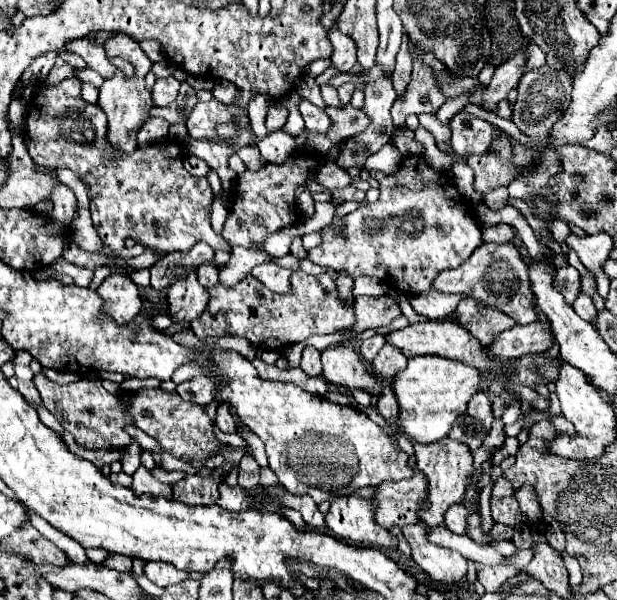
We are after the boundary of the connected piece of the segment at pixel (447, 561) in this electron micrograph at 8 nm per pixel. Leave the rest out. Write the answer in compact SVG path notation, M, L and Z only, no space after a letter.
M409 524L401 528L403 536L411 546L411 558L441 584L457 584L467 574L467 560L449 548L431 544L423 524Z

